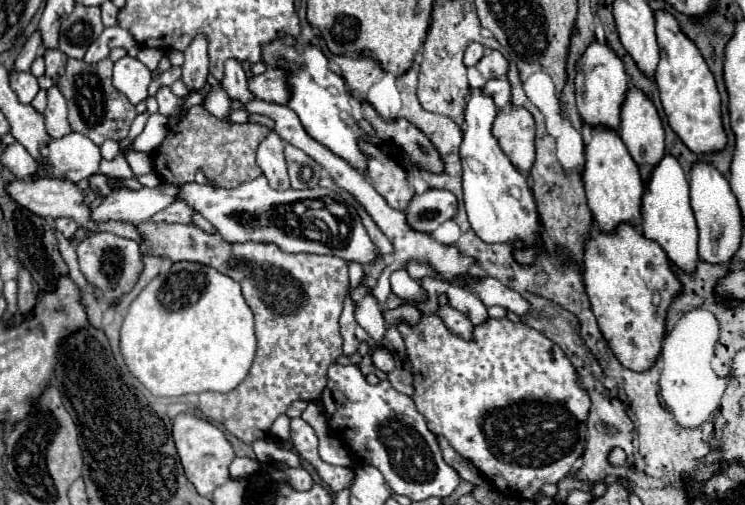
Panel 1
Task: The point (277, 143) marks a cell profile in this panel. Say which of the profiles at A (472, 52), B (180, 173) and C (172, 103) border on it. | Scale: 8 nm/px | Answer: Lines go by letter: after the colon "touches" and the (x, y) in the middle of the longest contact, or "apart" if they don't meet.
A: apart
B: touches (256, 152)
C: apart

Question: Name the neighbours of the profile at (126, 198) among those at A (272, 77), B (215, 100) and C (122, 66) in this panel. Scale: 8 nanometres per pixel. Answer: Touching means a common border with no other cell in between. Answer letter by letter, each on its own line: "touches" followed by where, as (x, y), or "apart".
A: apart
B: apart
C: apart

